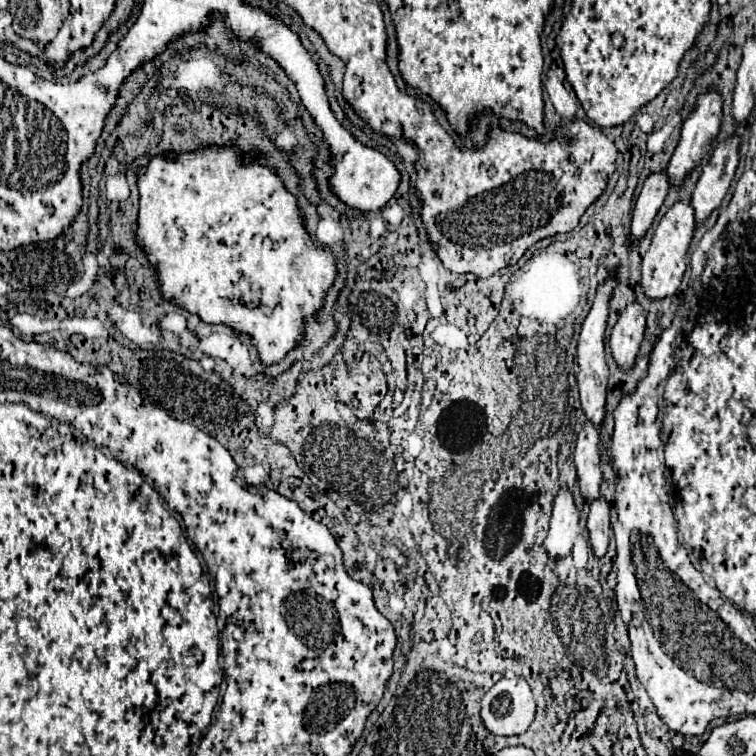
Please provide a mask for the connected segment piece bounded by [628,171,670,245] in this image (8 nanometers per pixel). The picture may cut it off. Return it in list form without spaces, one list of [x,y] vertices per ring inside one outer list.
[[[664,171],[654,173],[644,181],[642,193],[640,193],[640,197],[636,201],[636,207],[634,207],[632,227],[630,227],[630,233],[628,233],[628,239],[630,239],[632,245],[636,245],[646,235],[646,231],[650,229],[658,209],[662,207],[662,203],[666,199],[668,189],[670,189],[670,185],[668,185],[668,179],[666,179]]]

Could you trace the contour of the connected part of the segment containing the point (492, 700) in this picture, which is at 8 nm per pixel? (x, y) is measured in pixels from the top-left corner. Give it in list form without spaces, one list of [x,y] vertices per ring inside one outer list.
[[[522,677],[496,681],[480,701],[480,717],[492,735],[522,735],[534,721],[536,701]]]

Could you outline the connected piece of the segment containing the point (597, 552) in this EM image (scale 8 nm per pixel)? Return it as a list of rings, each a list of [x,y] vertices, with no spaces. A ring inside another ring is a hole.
[[[600,497],[588,505],[588,541],[594,557],[604,557],[610,541],[610,507]]]

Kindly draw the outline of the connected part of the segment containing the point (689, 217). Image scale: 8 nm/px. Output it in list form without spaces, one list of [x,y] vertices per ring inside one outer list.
[[[678,201],[672,209],[668,209],[662,223],[656,227],[652,245],[642,261],[642,289],[648,299],[652,301],[664,299],[678,291],[682,275],[686,271],[686,253],[692,235],[694,235],[694,209],[688,201]]]

